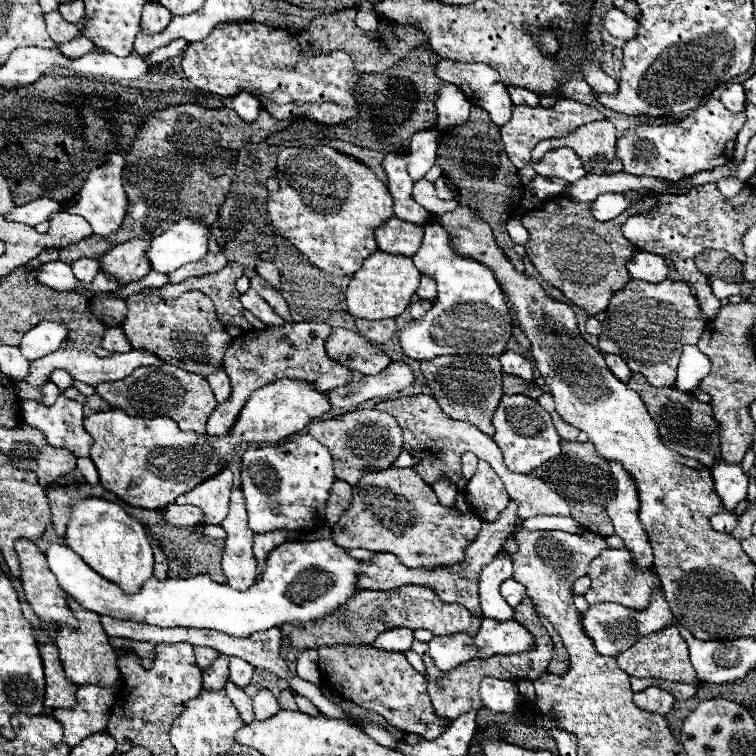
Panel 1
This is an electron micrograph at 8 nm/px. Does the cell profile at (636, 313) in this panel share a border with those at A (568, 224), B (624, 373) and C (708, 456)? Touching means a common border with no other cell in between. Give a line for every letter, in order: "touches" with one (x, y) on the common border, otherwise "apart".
A: touches (616, 292)
B: touches (622, 358)
C: touches (650, 382)

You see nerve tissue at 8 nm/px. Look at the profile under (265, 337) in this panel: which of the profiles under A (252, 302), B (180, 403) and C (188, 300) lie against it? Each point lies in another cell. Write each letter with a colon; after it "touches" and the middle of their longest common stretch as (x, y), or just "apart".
A: touches (276, 325)
B: touches (208, 418)
C: touches (224, 352)

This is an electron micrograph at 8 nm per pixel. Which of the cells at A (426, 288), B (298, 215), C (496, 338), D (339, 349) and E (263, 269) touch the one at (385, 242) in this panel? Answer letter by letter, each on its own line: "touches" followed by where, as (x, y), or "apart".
A: apart
B: touches (376, 228)
C: touches (420, 242)
D: apart
E: apart

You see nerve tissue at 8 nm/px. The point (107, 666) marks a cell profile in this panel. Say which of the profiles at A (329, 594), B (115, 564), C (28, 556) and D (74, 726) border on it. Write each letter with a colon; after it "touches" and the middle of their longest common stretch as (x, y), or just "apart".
A: touches (88, 609)
B: apart
C: touches (75, 618)
D: touches (98, 686)

